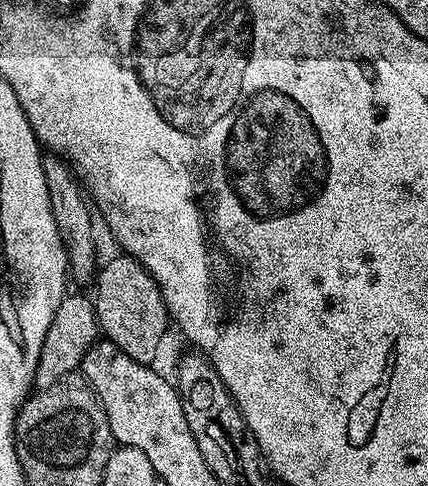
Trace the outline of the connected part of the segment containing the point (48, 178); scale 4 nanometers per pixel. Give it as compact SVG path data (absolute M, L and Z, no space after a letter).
M44 154L43 172L45 185L49 189L53 221L57 221L57 229L63 242L66 270L67 267L71 270L71 275L77 282L90 284L95 278L97 262L95 263L95 231L91 228L91 215L87 212L89 203L85 198L84 188L75 178L67 160L58 155Z

